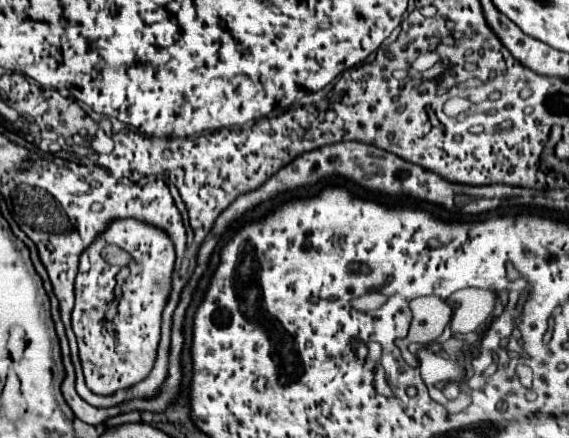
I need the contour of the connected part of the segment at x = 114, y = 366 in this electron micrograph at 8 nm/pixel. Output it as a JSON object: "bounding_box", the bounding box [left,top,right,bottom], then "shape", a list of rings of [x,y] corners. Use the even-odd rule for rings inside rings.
{"bounding_box":[72,219,174,395],"shape":[[[114,219],[80,255],[78,273],[74,281],[74,311],[72,329],[78,341],[80,363],[90,391],[98,395],[110,395],[122,387],[130,387],[142,381],[156,359],[156,347],[160,339],[160,315],[170,291],[170,275],[174,269],[174,243],[170,235],[146,221],[138,219]],[[104,245],[118,245],[126,249],[134,261],[130,263],[130,275],[122,287],[122,299],[114,317],[112,331],[104,329],[104,311],[108,309],[108,287],[116,285],[118,267],[108,265],[102,259]]]}

